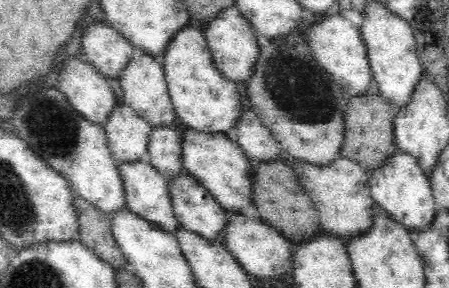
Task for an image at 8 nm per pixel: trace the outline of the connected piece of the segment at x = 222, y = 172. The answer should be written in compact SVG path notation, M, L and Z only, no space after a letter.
M190 128L181 134L180 147L184 171L195 177L225 210L241 213L251 206L251 162L231 134Z

